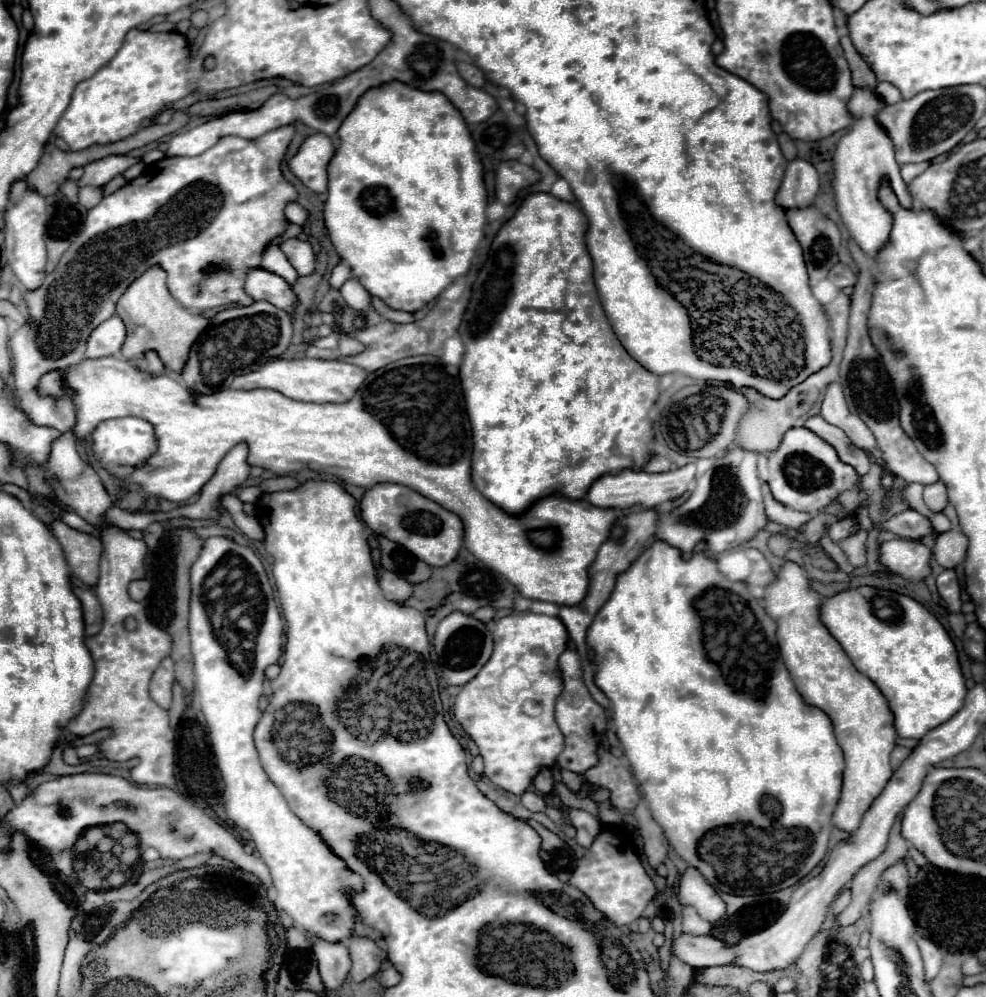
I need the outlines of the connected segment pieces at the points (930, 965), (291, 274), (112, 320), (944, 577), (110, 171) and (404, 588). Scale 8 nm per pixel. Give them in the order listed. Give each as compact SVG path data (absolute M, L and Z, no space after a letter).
M919 941L919 949L921 949L923 963L925 963L925 975L927 975L927 979L933 979L939 973L943 953L933 941Z
M271 245L271 247L265 249L261 267L267 269L267 271L273 271L275 275L281 275L281 277L287 279L289 283L295 283L295 279L299 277L297 271L295 271L295 267L293 267L293 265L289 263L289 259L285 257L285 253L283 253L279 247L275 247L275 245Z
M113 315L89 335L85 357L119 355L123 343L125 343L125 325L117 315Z
M947 569L937 577L937 593L947 603L949 611L961 611L961 599L959 599L961 587L959 587L955 571Z
M109 155L99 161L91 161L83 167L85 175L81 177L79 185L101 187L101 185L109 183L113 177L123 175L131 165L135 165L135 157L131 157L131 155Z
M383 571L381 579L379 579L379 585L383 589L383 595L389 601L403 603L405 599L409 599L413 595L413 585L409 581L405 581L403 577L399 577L397 573L393 573L393 571Z

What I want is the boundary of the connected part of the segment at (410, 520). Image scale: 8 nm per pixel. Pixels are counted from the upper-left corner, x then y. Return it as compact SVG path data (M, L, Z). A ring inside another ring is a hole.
M381 483L371 487L361 499L361 517L375 533L403 545L429 567L449 565L457 557L463 543L461 519L405 485Z

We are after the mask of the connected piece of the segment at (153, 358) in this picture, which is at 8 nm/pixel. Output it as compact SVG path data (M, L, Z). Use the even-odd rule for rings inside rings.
M147 353L147 357L141 359L137 365L139 365L143 371L149 371L149 373L153 373L153 375L165 371L165 367L163 367L161 359L157 357L157 353Z

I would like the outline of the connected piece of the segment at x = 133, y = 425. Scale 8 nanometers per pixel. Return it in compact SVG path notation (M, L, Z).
M133 417L99 423L91 437L91 447L103 467L139 465L157 449L153 427Z

